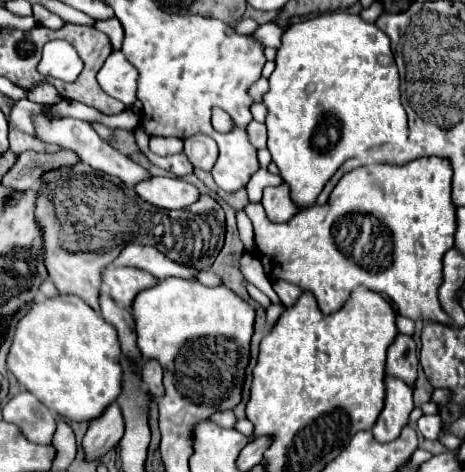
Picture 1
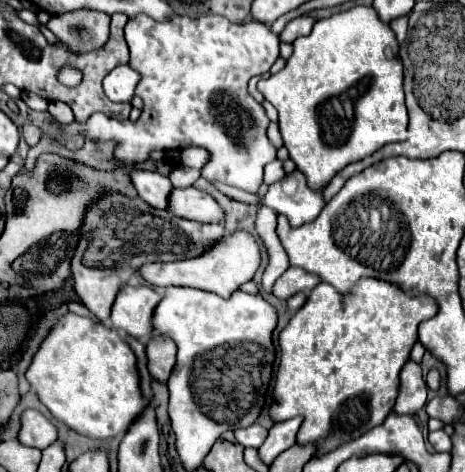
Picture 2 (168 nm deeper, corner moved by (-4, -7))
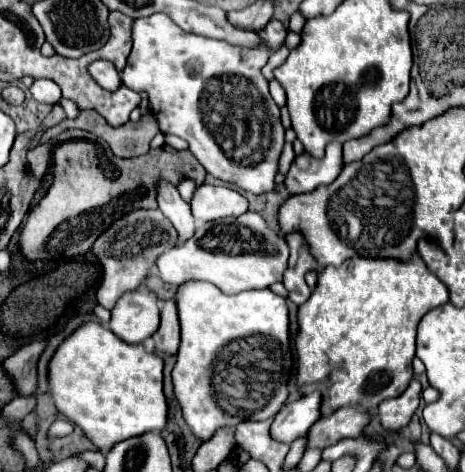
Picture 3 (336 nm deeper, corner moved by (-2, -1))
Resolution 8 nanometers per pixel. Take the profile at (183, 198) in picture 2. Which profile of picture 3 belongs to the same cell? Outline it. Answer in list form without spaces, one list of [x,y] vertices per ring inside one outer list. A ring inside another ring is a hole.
[[[199,185],[191,197],[191,213],[199,221],[215,221],[223,217],[239,217],[247,211],[247,199],[227,187]]]

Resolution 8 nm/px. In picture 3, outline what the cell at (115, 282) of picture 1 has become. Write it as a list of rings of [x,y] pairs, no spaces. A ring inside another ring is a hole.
[[[153,291],[125,293],[111,311],[109,329],[127,343],[143,343],[159,327],[159,305]]]

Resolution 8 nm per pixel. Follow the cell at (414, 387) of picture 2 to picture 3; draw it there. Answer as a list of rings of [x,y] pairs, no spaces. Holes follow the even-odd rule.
[[[413,379],[399,397],[387,399],[379,405],[377,413],[387,431],[397,431],[409,423],[411,415],[419,407],[419,393],[421,393],[421,383],[419,379]]]

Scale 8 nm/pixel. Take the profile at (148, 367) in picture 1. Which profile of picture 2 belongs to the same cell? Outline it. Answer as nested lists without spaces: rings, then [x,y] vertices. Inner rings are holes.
[[[155,335],[151,337],[151,341],[145,347],[147,353],[147,367],[153,379],[165,383],[169,379],[171,369],[175,367],[175,355],[177,355],[177,345],[173,343],[173,339],[165,337],[165,335]]]

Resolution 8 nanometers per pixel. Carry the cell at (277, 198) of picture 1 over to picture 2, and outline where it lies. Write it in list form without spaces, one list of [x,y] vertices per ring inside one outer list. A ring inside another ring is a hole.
[[[293,171],[285,179],[273,183],[265,197],[261,197],[261,203],[271,207],[275,213],[281,213],[289,219],[291,225],[303,225],[307,221],[313,221],[321,209],[325,207],[323,191],[313,191],[307,185],[307,179],[303,173]],[[295,179],[297,187],[293,191],[285,189],[285,183]]]

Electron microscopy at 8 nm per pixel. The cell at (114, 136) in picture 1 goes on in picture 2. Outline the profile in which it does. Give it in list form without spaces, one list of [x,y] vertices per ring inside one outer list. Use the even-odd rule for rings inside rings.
[[[141,15],[137,19],[129,19],[129,23],[125,25],[125,39],[131,51],[129,67],[141,75],[141,81],[135,87],[135,95],[139,95],[145,103],[141,117],[135,122],[129,119],[118,121],[103,113],[95,113],[91,115],[91,119],[87,119],[87,123],[73,121],[69,125],[63,125],[63,129],[69,135],[81,133],[83,137],[95,141],[115,139],[119,143],[115,157],[125,163],[145,161],[153,149],[171,151],[189,145],[203,147],[209,151],[209,161],[201,170],[203,179],[257,193],[263,183],[263,167],[277,157],[277,149],[267,137],[269,117],[263,105],[249,95],[247,83],[253,75],[263,75],[271,69],[271,65],[279,57],[279,35],[257,21],[231,23],[219,15],[205,15],[199,19],[173,17],[169,21],[155,21]]]

